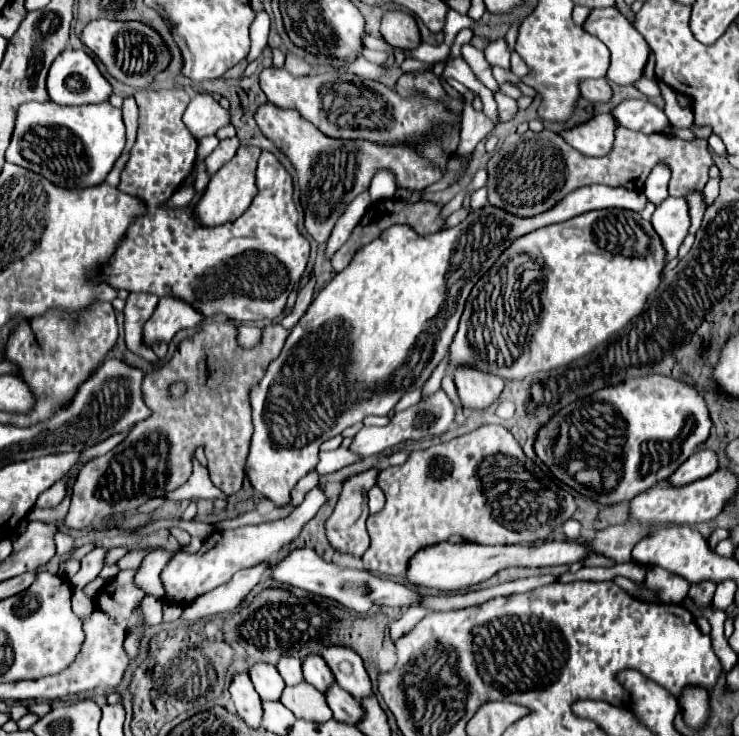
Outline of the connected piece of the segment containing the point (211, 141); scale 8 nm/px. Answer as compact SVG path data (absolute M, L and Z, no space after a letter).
M210 135L210 137L204 137L204 139L200 139L198 141L198 153L196 153L196 167L198 167L198 163L200 161L204 161L214 149L216 149L216 145L218 145L220 141L214 137L214 135Z

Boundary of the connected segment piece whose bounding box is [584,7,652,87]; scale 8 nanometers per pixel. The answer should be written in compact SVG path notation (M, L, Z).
M606 7L606 9L592 9L590 17L586 19L584 23L584 29L598 37L612 53L612 59L610 59L610 69L608 69L608 79L616 85L634 85L636 81L640 81L644 77L644 69L646 69L646 63L648 63L648 57L650 57L650 45L646 43L646 39L630 25L630 21L614 7Z

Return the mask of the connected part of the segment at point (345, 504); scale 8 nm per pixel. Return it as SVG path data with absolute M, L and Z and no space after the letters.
M368 469L368 471L362 471L362 473L358 473L358 475L354 475L354 477L350 477L350 479L344 481L340 499L338 499L332 515L326 521L326 537L328 537L330 545L336 551L348 553L348 555L354 555L354 557L362 557L366 553L366 549L370 545L370 539L368 539L366 528L369 509L365 494L372 485L376 485L378 473L380 473L380 469Z

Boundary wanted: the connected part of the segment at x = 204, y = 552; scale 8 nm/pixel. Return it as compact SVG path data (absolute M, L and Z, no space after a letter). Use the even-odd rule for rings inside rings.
M316 485L306 495L306 499L284 519L260 523L260 525L236 527L236 529L228 529L228 531L216 531L208 539L204 539L200 551L196 551L196 553L176 553L160 573L166 597L174 605L184 607L190 601L194 601L196 597L200 597L202 593L208 593L208 591L216 589L218 585L230 581L230 577L234 577L234 573L238 573L242 569L250 569L254 565L260 565L260 563L272 559L282 545L290 543L300 533L304 523L310 521L324 503L326 503L326 493L320 485Z

